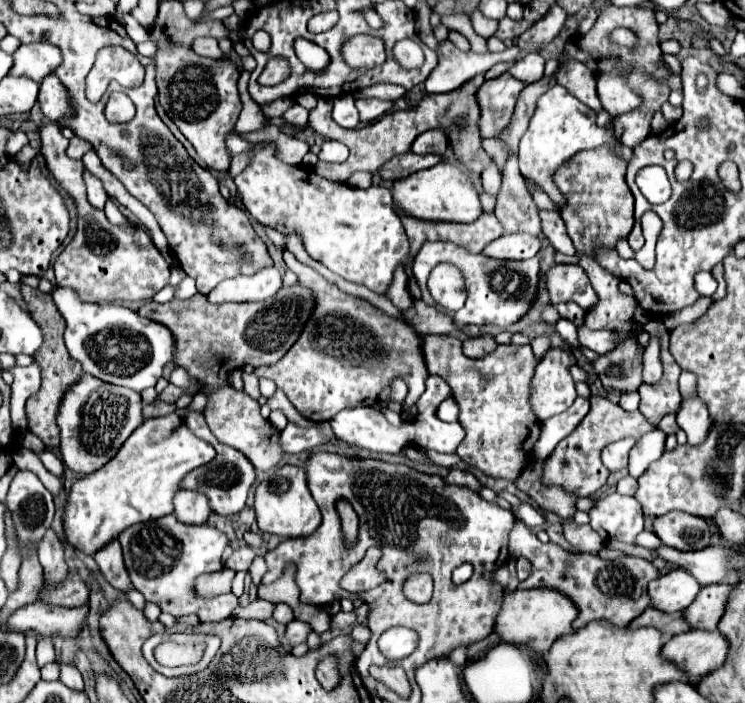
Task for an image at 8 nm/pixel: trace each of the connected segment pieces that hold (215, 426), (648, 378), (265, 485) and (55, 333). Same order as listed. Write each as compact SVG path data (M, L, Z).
M297 284L291 288L281 288L273 298L267 298L265 302L211 304L207 296L195 294L189 300L171 300L165 304L151 300L143 304L139 310L141 316L155 320L171 330L175 338L175 366L185 368L187 374L197 382L197 390L167 386L159 394L159 400L175 402L183 394L203 392L207 396L203 416L215 438L243 452L259 472L277 466L283 456L279 446L279 432L271 426L269 420L263 420L259 414L259 402L244 391L235 390L227 378L235 368L243 368L247 364L271 366L279 362L297 340L297 334L301 334L301 326L309 320L311 310L313 294Z
M651 338L647 350L643 352L643 382L657 384L661 376L663 376L663 366L659 360L659 342L657 338Z
M281 466L269 478L265 478L255 490L255 514L261 532L277 534L283 538L303 538L313 534L321 524L321 512L315 504L309 488L305 470L297 466Z
M21 284L21 294L23 300L27 304L27 310L31 314L31 318L37 322L37 326L43 332L43 344L41 348L33 354L33 360L39 364L41 368L41 388L35 396L27 398L25 402L25 414L27 414L27 430L33 432L35 436L39 436L43 440L43 444L47 448L57 448L59 446L59 426L57 426L57 406L61 402L61 394L63 390L67 390L69 382L75 382L81 376L81 364L75 362L65 344L63 344L63 330L65 330L65 320L61 318L61 314L57 312L57 308L53 306L53 298L51 294L43 294L39 288L31 288Z

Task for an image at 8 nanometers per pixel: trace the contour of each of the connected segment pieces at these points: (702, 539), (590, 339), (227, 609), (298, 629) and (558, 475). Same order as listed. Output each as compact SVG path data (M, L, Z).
M667 512L655 518L653 530L665 546L677 550L701 550L709 546L709 524L701 516Z
M584 327L578 328L578 339L585 348L591 348L597 354L607 354L611 350L617 348L619 344L619 334L611 332L611 330L592 331L584 334Z
M173 514L163 516L159 520L151 520L151 522L141 522L137 526L131 526L129 530L125 530L119 536L119 542L123 546L123 560L125 560L125 568L131 576L133 586L153 604L157 604L161 608L161 612L169 612L173 616L183 616L183 614L197 614L201 622L219 622L231 616L231 594L221 594L215 596L211 600L199 600L193 594L193 580L205 572L217 572L223 568L221 564L221 554L227 548L227 536L223 532L219 532L217 528L209 526L209 524L201 524L201 526L185 526L181 522L177 522L177 518L173 518Z
M295 620L295 622L287 624L287 634L285 634L283 640L285 640L287 644L291 644L291 646L295 646L295 644L303 644L303 642L307 640L307 636L309 636L311 630L313 630L313 628L311 628L309 624Z
M591 396L591 410L589 410L587 418L577 426L577 430L573 434L565 436L557 444L553 454L547 458L543 482L555 484L555 486L565 486L567 490L577 492L579 496L591 496L606 483L609 476L609 471L605 470L601 464L601 456L599 456L601 448L615 440L621 440L621 438L629 438L629 436L641 438L649 430L653 430L653 426L649 426L649 422L645 422L645 416L639 410L627 412L619 404L613 404L603 396Z

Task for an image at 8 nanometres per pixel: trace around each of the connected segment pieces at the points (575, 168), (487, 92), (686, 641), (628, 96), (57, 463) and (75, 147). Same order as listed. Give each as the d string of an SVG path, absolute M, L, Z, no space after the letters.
M605 144L578 152L573 160L557 170L555 182L563 194L571 194L567 196L569 202L565 210L561 210L561 216L577 254L565 260L565 264L577 264L583 254L593 258L597 244L615 246L617 240L625 238L633 228L633 194L625 182L625 162L617 156L613 146Z
M509 72L485 82L479 90L481 106L481 134L483 138L499 136L507 126L515 110L519 92L525 88L523 82L513 78Z
M689 630L669 638L663 644L661 656L667 662L675 664L689 678L701 678L725 662L727 650L729 642L725 642L725 636L717 630Z
M601 74L597 78L597 94L611 118L633 110L637 102L641 102L641 98L637 98L637 94L613 74Z
M43 452L43 454L39 454L39 458L41 458L41 462L43 462L43 466L53 474L53 476L63 476L63 470L65 470L65 466L63 466L63 462L53 454L53 452Z
M73 136L73 138L69 140L69 148L67 148L69 158L81 160L89 150L91 150L91 146L89 146L89 142L85 142L85 140L81 140L81 138L77 138L77 136Z

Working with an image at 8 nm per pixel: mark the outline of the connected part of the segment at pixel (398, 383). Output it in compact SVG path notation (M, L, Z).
M395 378L393 384L391 384L391 396L389 396L389 400L391 402L403 402L405 396L407 396L407 384L403 380Z

